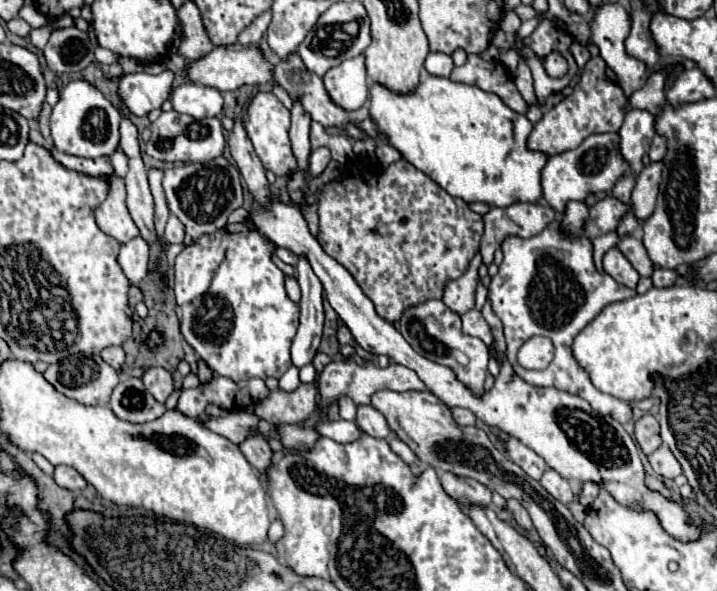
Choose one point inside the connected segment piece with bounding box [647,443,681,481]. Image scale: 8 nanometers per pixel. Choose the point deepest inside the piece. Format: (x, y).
(663, 463)

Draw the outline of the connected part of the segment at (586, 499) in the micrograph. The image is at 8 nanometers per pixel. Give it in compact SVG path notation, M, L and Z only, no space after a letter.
M585 483L583 489L579 491L579 503L585 505L585 507L591 505L593 499L597 497L597 493L599 493L599 485L597 483Z

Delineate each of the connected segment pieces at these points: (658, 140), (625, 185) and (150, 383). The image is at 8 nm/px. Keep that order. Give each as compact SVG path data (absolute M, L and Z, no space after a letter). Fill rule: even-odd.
M655 135L653 143L651 143L651 149L649 149L649 161L657 163L657 161L663 159L663 155L665 155L665 139Z
M625 175L625 177L621 177L621 179L615 183L611 195L613 195L613 197L619 197L619 199L623 201L623 197L629 197L629 195L631 195L633 185L635 185L635 183L633 183L633 177L631 177L631 175Z
M147 367L143 373L143 385L147 387L147 391L159 401L165 403L165 399L171 395L173 391L173 377L167 369L163 367Z

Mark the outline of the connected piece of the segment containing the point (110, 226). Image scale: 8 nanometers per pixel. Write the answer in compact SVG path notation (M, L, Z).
M109 177L109 195L107 199L95 209L95 219L101 231L115 237L120 244L137 237L137 225L133 223L127 205L125 205L125 183L123 179Z

